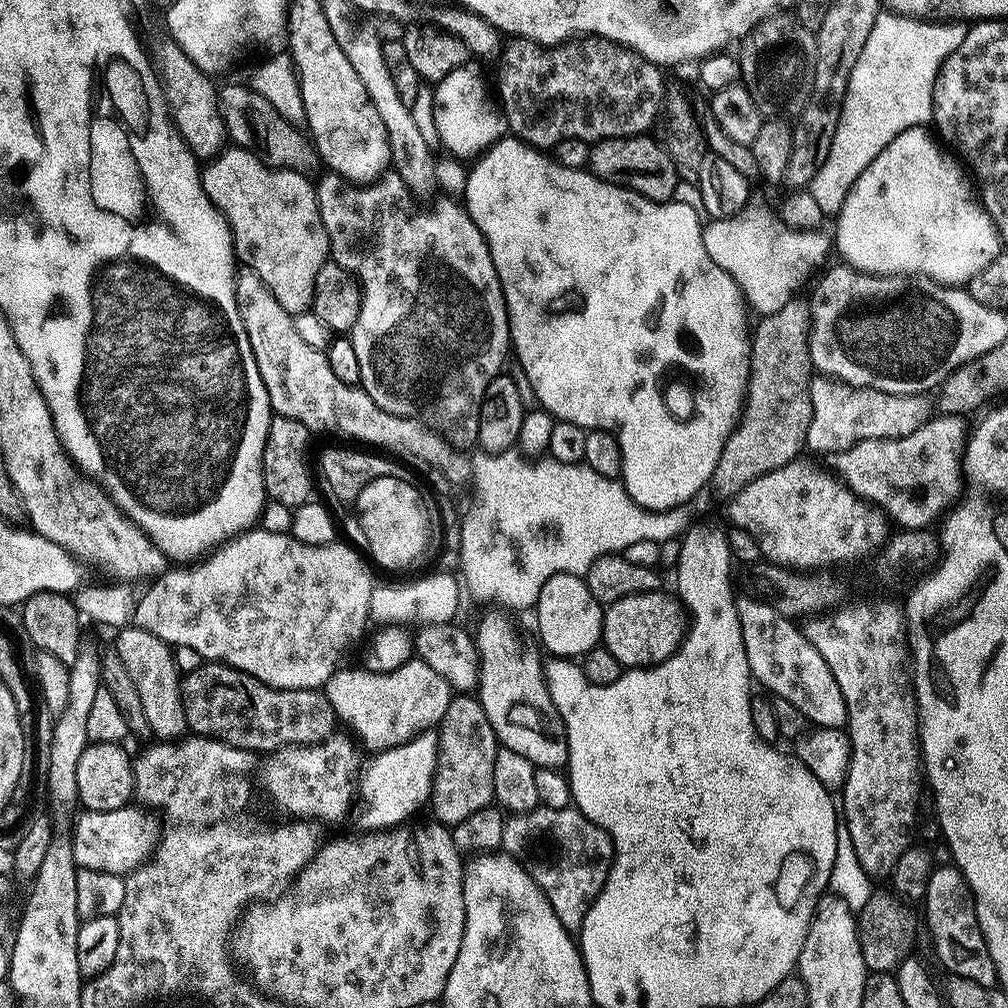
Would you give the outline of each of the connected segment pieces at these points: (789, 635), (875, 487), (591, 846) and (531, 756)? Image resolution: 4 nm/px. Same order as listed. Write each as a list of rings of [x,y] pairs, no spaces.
[[[737,595],[736,610],[738,622],[742,624],[742,642],[746,646],[746,658],[750,662],[753,681],[764,688],[769,688],[769,693],[778,698],[786,698],[794,710],[804,715],[809,725],[817,728],[839,728],[843,729],[848,723],[846,714],[846,702],[842,698],[842,690],[838,690],[838,682],[834,682],[834,674],[830,674],[830,666],[822,659],[822,654],[814,650],[814,646],[805,638],[799,627],[795,628],[793,621],[784,616],[774,606],[765,604],[763,600],[755,595]]]
[[[945,416],[925,419],[923,424],[905,436],[889,440],[863,440],[844,452],[831,453],[831,471],[853,495],[875,506],[893,525],[904,530],[924,530],[941,510],[954,504],[962,492],[962,455],[966,442],[966,423],[963,416]]]
[[[537,806],[505,819],[502,848],[528,871],[550,906],[554,906],[558,922],[566,929],[578,930],[596,896],[603,890],[612,865],[612,839],[608,833],[593,820],[587,820],[575,807],[554,810]]]
[[[496,611],[500,612],[486,613],[474,627],[476,653],[480,656],[478,699],[482,710],[486,710],[486,718],[490,718],[490,726],[503,747],[514,750],[514,754],[522,754],[522,758],[526,758],[537,768],[563,769],[568,763],[568,731],[554,706],[554,698],[550,698],[548,679],[544,677],[545,661],[540,660],[541,649],[535,643],[532,645],[516,629],[516,624],[508,617],[511,615],[507,611]]]

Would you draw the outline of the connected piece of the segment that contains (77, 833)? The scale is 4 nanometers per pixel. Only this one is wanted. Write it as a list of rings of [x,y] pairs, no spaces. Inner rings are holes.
[[[129,806],[109,812],[81,811],[81,816],[72,828],[72,836],[70,835],[72,859],[75,860],[77,869],[127,874],[144,863],[144,828],[140,825],[134,808]]]

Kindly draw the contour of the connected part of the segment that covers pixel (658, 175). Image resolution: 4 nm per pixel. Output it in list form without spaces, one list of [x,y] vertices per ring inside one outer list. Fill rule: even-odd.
[[[651,135],[627,136],[598,140],[592,144],[592,153],[588,159],[588,168],[592,175],[600,180],[628,188],[648,200],[668,202],[673,199],[678,185],[676,164],[668,156],[663,143],[652,141]],[[656,143],[656,144],[655,144]]]

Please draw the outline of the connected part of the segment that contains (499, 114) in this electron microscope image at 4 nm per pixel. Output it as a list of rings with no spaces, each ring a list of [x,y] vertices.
[[[469,62],[458,66],[458,70],[450,70],[446,78],[435,81],[432,93],[434,126],[438,126],[438,138],[441,145],[457,158],[479,157],[509,131],[504,109],[498,103],[493,89],[488,89],[488,84],[475,63]]]

